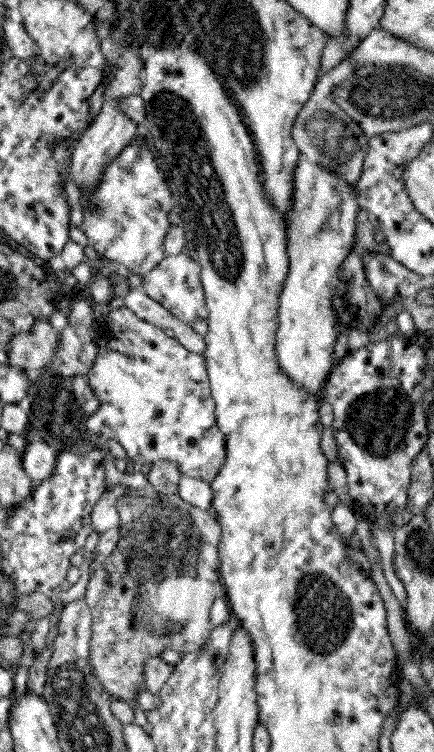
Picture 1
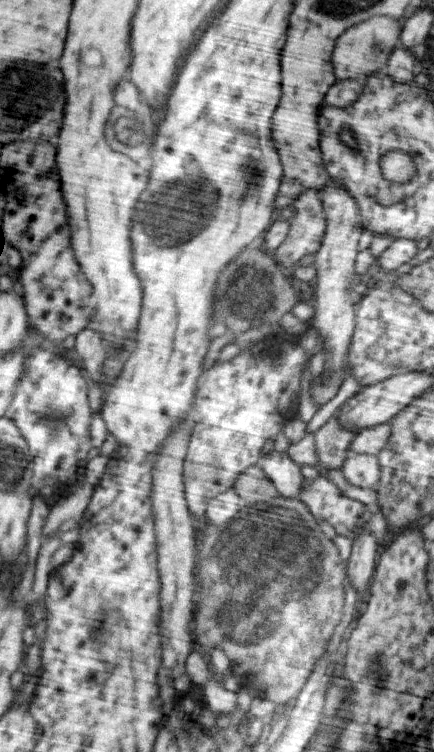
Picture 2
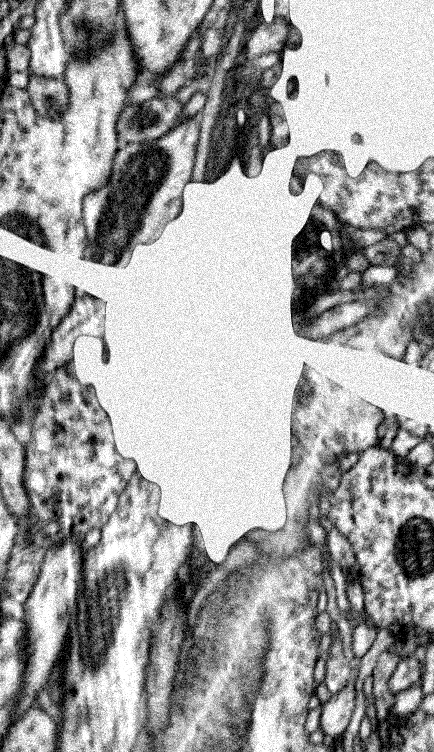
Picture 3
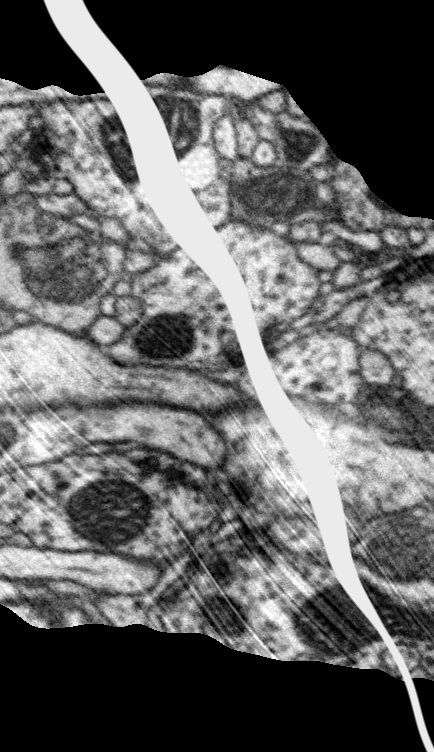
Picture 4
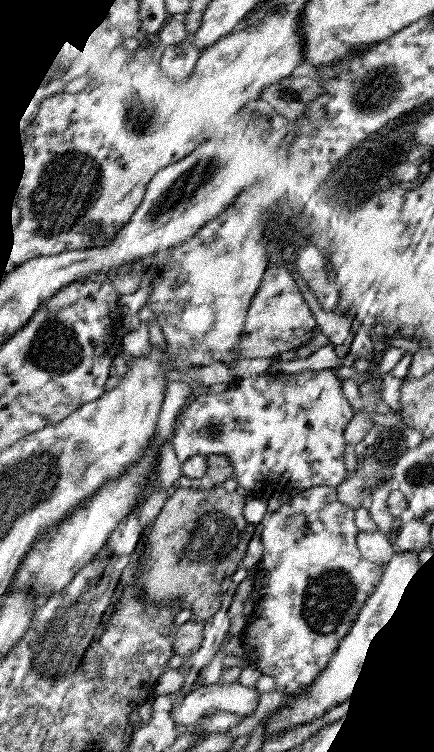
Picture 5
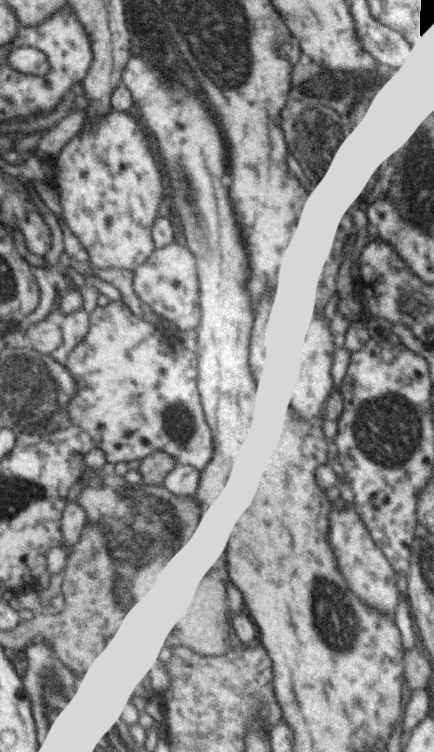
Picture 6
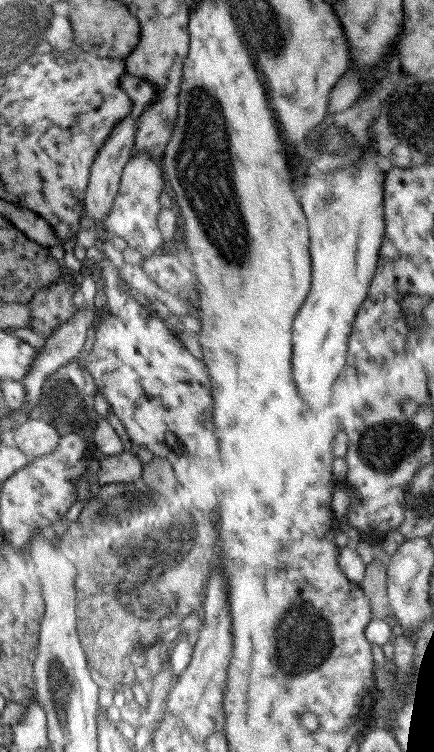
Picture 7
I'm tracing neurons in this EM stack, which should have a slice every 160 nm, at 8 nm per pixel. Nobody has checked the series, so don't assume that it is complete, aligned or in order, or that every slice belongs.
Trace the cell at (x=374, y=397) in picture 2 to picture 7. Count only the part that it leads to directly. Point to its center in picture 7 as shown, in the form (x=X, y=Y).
(x=10, y=358)

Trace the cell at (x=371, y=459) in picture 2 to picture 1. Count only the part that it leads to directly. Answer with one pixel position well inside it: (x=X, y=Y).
(x=39, y=461)

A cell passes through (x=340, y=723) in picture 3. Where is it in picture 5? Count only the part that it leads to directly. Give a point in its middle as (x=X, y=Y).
(x=234, y=699)

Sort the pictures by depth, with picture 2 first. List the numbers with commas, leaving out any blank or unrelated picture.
2, 7, 1, 6, 4, 5, 3

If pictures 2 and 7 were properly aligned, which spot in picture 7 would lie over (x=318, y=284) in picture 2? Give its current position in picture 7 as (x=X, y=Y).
(x=114, y=265)

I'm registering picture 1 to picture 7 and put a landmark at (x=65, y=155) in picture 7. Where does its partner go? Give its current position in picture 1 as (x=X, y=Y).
(x=46, y=174)

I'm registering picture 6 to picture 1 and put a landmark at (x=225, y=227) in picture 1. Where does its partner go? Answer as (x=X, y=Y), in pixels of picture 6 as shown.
(x=209, y=219)

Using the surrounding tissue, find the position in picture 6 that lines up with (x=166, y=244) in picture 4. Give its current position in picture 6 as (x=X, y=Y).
(x=77, y=442)

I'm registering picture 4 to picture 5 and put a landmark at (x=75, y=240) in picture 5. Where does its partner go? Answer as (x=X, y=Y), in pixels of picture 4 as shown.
(x=201, y=566)

